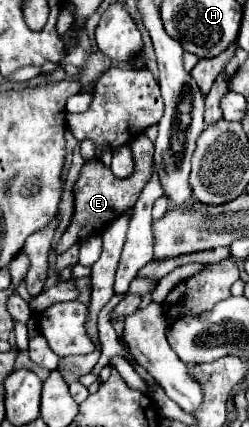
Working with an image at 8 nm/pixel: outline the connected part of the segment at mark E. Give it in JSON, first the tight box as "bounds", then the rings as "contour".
{"bounds":[57,135,153,253],"contour":[[[139,135],[131,145],[135,157],[135,173],[129,179],[115,179],[109,167],[105,167],[101,161],[91,159],[85,163],[85,167],[81,169],[81,177],[75,185],[75,215],[57,245],[57,253],[67,251],[73,243],[79,243],[89,235],[103,235],[105,227],[115,221],[115,217],[135,205],[139,193],[145,189],[147,181],[151,181],[153,175],[153,143],[145,135]]]}

